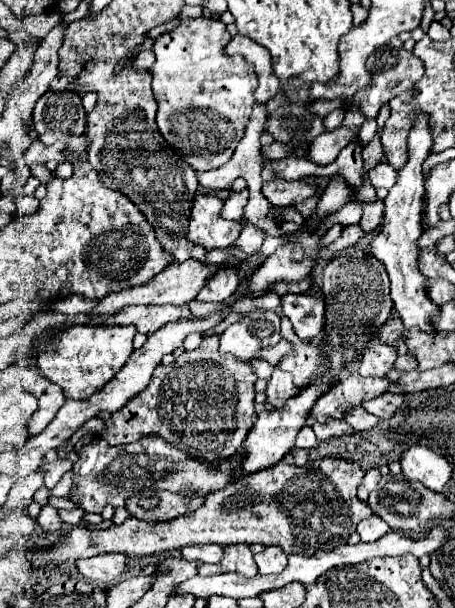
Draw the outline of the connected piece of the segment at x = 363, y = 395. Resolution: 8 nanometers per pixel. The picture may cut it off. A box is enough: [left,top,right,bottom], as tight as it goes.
[309,376,387,424]

